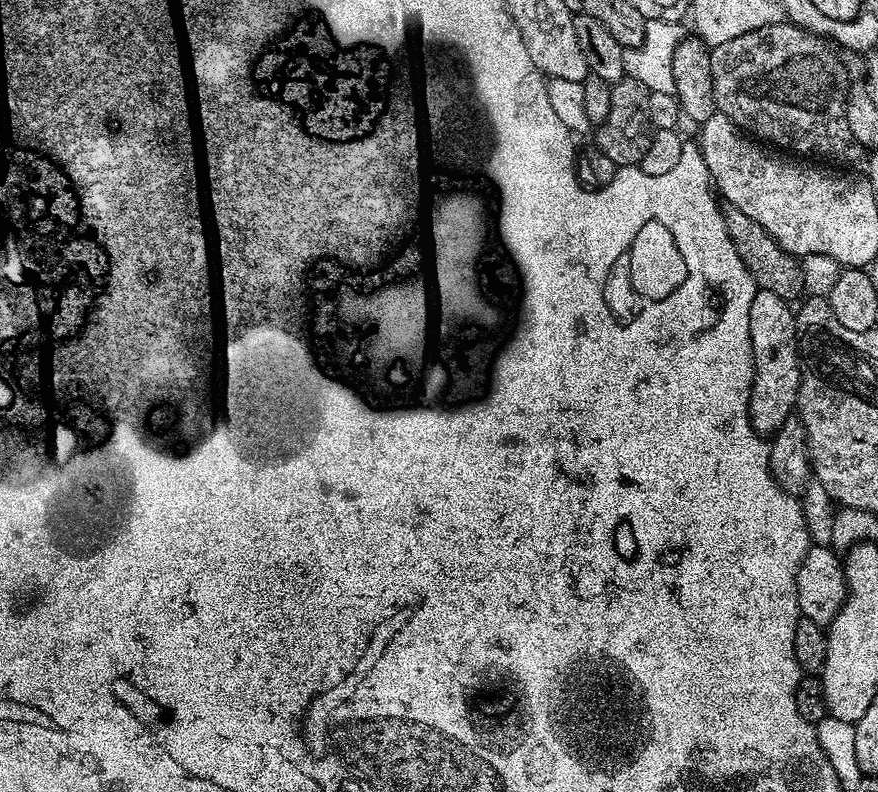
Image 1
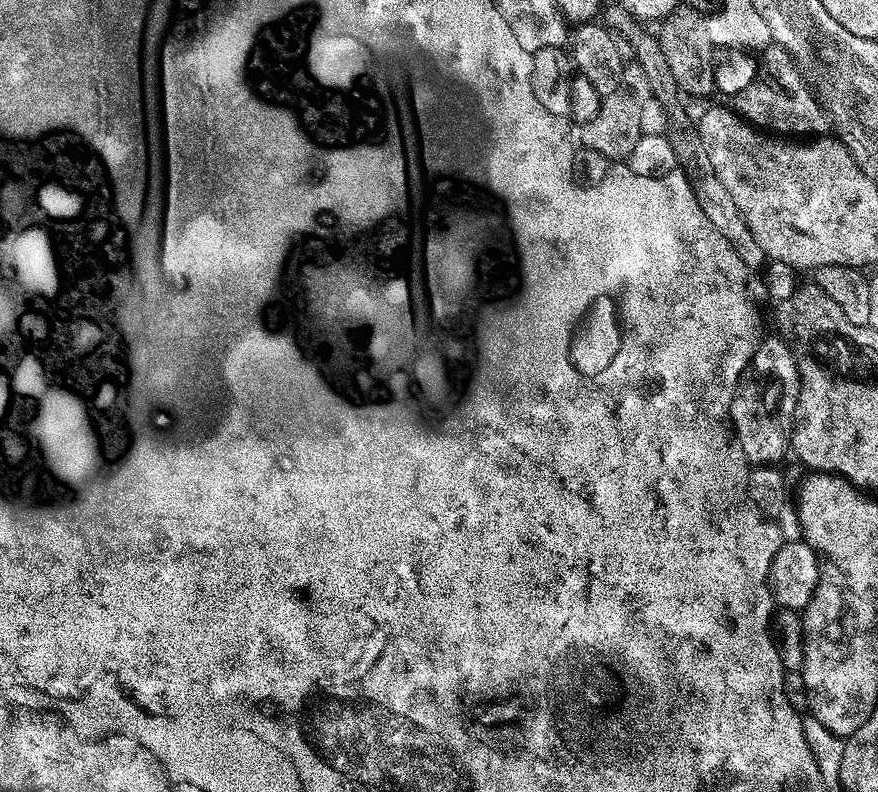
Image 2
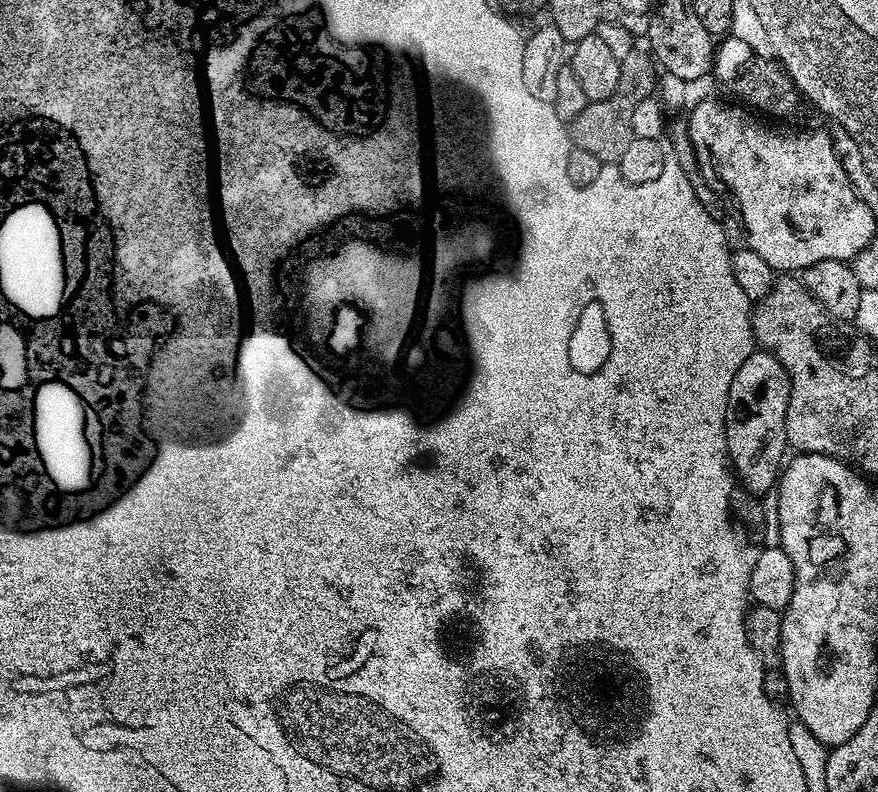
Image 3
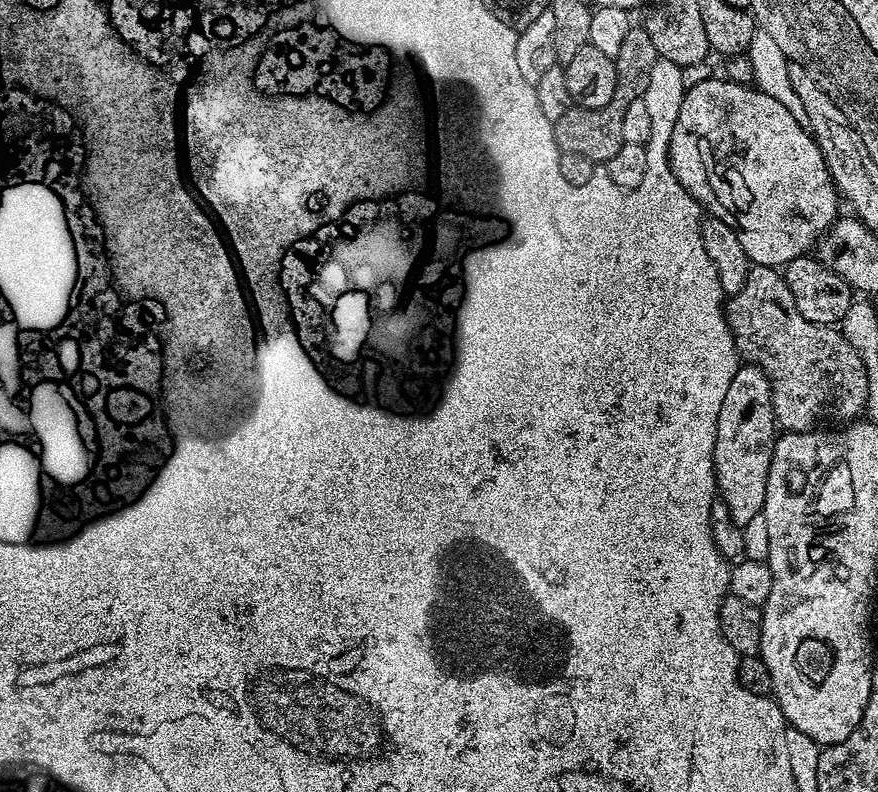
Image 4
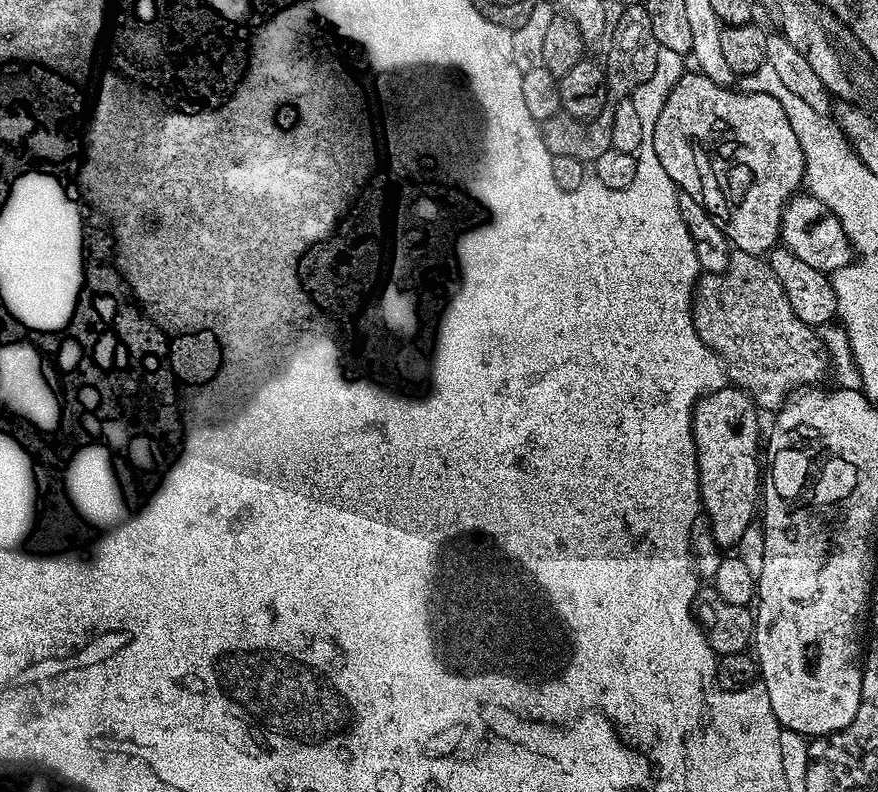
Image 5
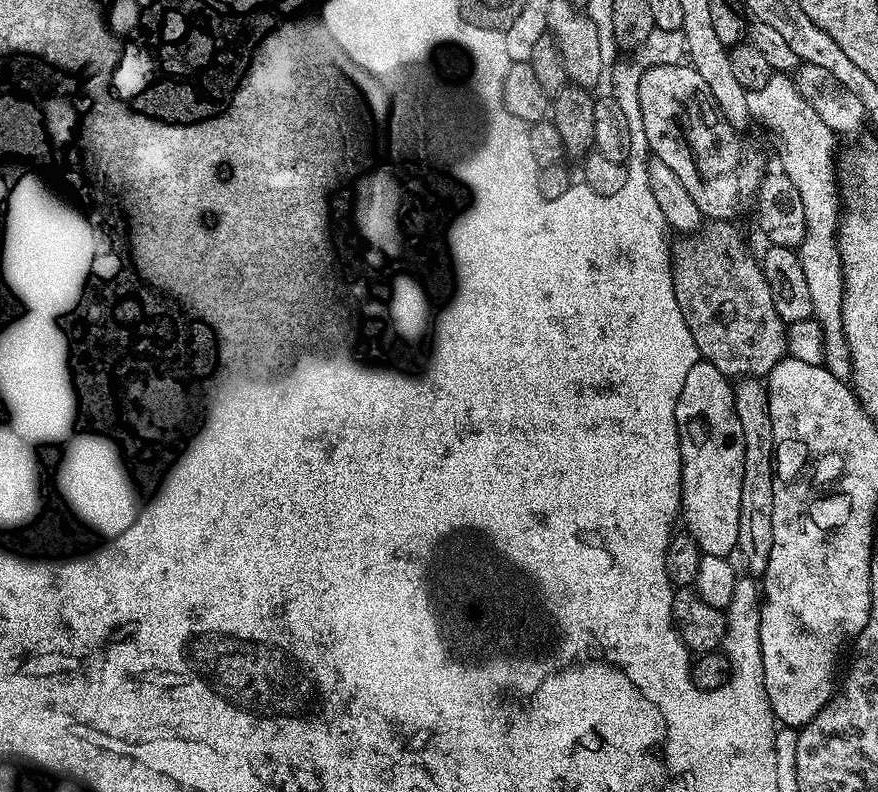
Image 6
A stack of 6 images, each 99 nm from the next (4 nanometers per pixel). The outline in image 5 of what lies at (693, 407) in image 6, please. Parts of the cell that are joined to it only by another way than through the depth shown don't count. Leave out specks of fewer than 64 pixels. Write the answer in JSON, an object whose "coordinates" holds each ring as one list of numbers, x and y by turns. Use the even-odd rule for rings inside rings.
{"coordinates":[[721,386,721,388,709,395,701,396,696,403,695,410,690,413,690,431,694,434,694,442,696,443,696,457,698,458,698,474,700,475,700,503,702,505,702,512,708,516,709,522,712,526,713,536,721,549,732,550,737,547,739,538,741,538,743,531,747,527,754,524,752,515,756,512,756,499,760,496,760,416,761,413,756,407,750,397,744,393,741,388,735,386]]}

